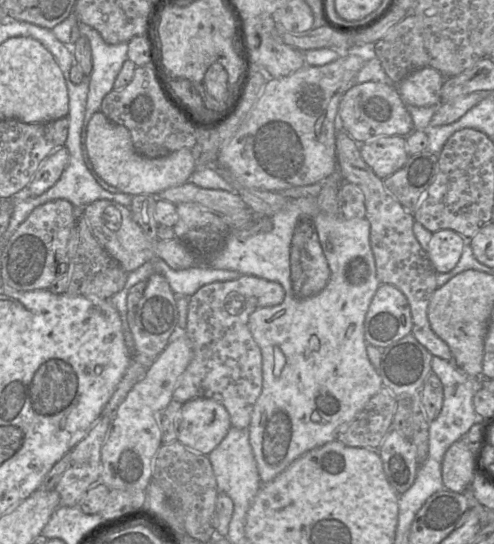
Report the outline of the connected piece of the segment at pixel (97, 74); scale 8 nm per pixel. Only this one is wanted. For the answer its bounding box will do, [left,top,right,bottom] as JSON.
[79,22,128,143]

